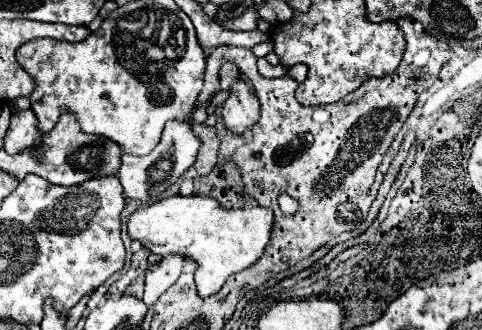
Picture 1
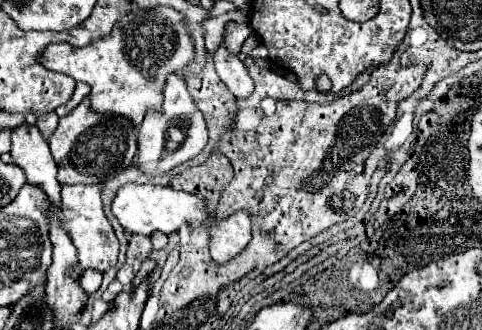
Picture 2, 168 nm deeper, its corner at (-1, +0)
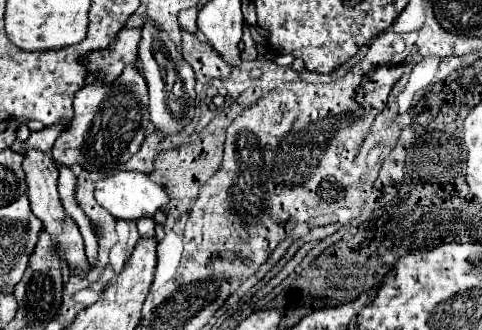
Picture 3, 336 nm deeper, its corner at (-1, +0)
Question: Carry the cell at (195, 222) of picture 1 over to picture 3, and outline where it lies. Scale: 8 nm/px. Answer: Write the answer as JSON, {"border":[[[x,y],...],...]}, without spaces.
{"border":[[[117,171],[115,175],[109,175],[101,179],[95,185],[95,199],[97,203],[107,209],[115,219],[125,219],[125,221],[135,221],[139,217],[153,217],[157,209],[167,209],[169,197],[165,189],[149,179],[145,173],[137,171]]]}

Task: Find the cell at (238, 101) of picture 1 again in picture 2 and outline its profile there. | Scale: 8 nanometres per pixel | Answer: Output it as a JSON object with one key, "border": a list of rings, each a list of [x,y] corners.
{"border":[[[221,43],[221,47],[213,55],[213,61],[215,61],[215,69],[217,69],[219,79],[227,85],[227,89],[235,95],[235,99],[251,97],[251,93],[255,91],[255,83],[249,77],[247,69],[239,57],[229,55]]]}

